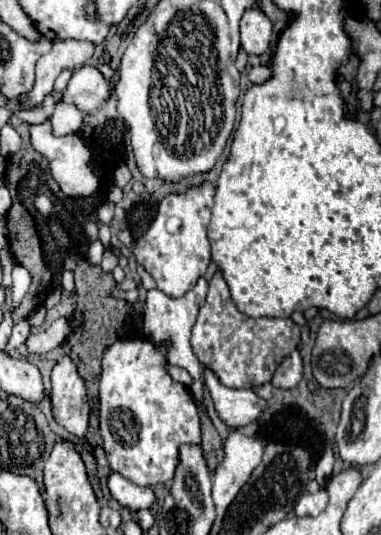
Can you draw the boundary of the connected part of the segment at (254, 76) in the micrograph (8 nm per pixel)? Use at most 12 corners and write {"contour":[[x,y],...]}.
{"contour":[[247,66],[247,76],[259,84],[271,76],[267,66]]}

